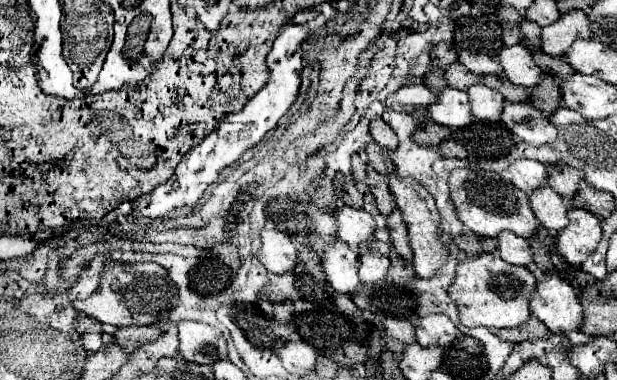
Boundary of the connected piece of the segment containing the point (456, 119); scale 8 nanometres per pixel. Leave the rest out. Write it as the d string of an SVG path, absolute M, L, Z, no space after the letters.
M445 87L427 111L435 123L445 127L465 127L471 123L467 93L453 87Z

